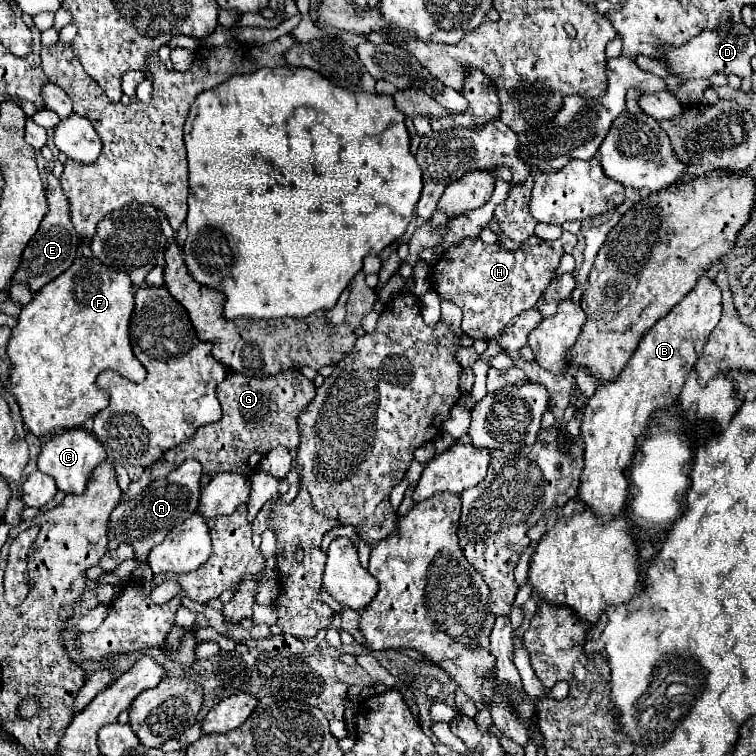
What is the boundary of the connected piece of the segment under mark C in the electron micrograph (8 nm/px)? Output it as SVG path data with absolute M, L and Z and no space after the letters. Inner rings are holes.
M72 429L72 431L64 431L64 433L52 437L48 443L42 445L42 451L38 455L38 469L48 473L50 477L54 477L56 487L60 491L80 495L86 489L88 477L92 475L96 465L100 465L104 459L106 459L106 451L96 441L94 435L90 435L84 429Z

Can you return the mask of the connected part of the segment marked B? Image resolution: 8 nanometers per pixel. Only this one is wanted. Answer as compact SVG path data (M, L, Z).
M706 271L696 287L664 317L658 319L638 343L626 369L612 383L600 383L588 399L582 419L584 435L584 471L578 487L578 499L586 503L600 519L608 521L620 515L626 505L628 481L624 471L630 467L636 441L650 423L652 413L668 409L680 395L688 371L698 361L702 347L718 325L722 313L722 291Z

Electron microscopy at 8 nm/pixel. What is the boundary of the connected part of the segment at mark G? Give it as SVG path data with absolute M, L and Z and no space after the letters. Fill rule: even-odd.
M286 371L274 377L248 377L230 373L218 385L218 399L224 417L218 423L200 427L188 441L168 449L168 453L164 453L164 459L168 463L182 465L186 459L196 459L202 463L206 475L228 471L250 477L256 471L260 459L270 449L278 445L284 445L288 449L298 447L298 415L313 399L313 390L302 390L300 371Z

